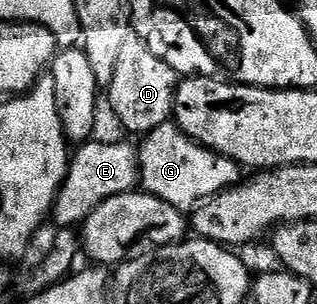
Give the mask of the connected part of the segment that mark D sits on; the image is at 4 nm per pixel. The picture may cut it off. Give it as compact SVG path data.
M130 35L119 50L119 60L115 67L115 75L107 87L109 105L117 116L117 121L129 133L144 135L155 131L164 121L173 117L173 101L177 97L179 74L151 47L136 35Z

